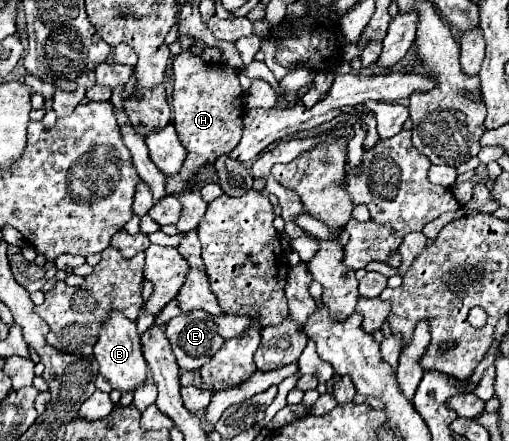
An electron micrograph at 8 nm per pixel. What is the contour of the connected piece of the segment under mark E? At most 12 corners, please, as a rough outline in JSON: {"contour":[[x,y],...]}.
{"contour":[[203,308],[165,332],[181,370],[201,368],[225,342]]}

